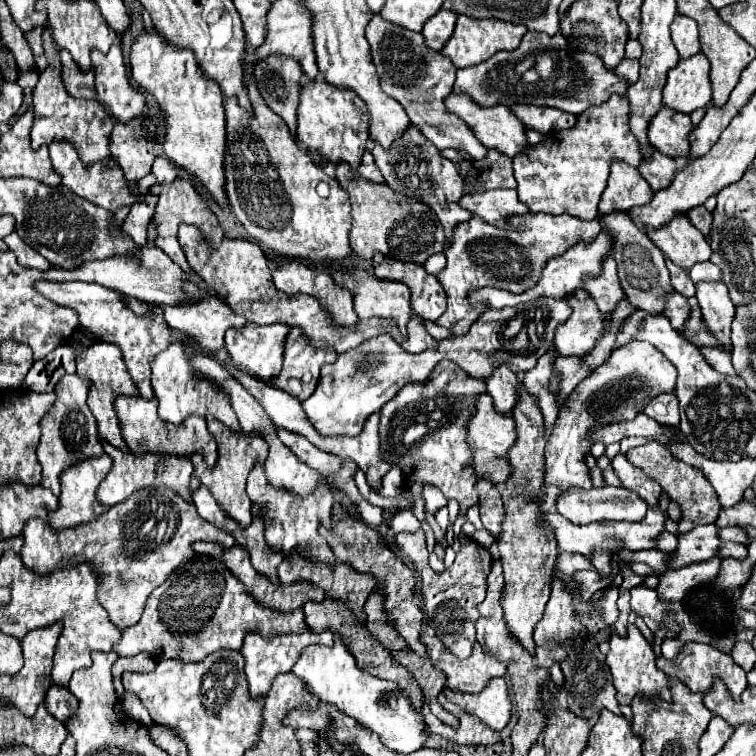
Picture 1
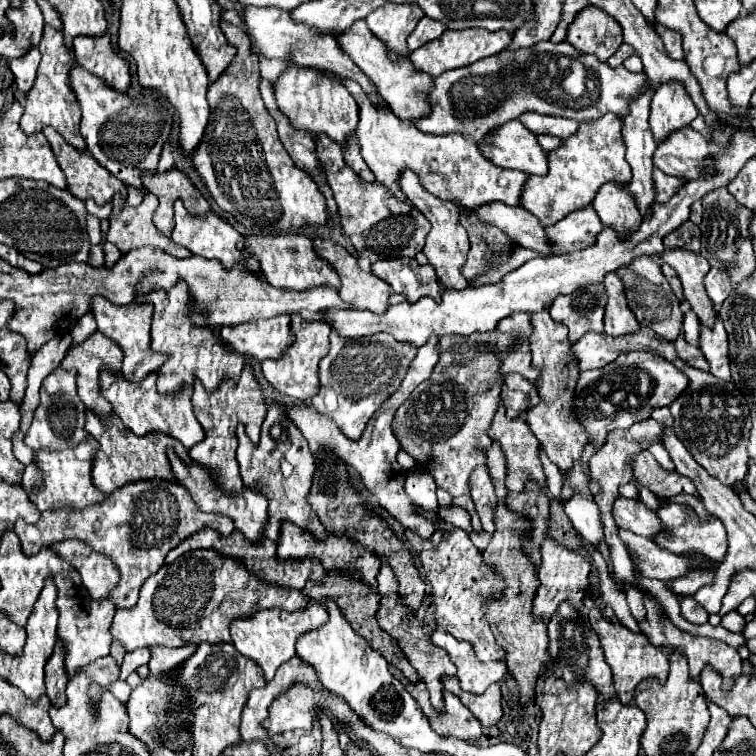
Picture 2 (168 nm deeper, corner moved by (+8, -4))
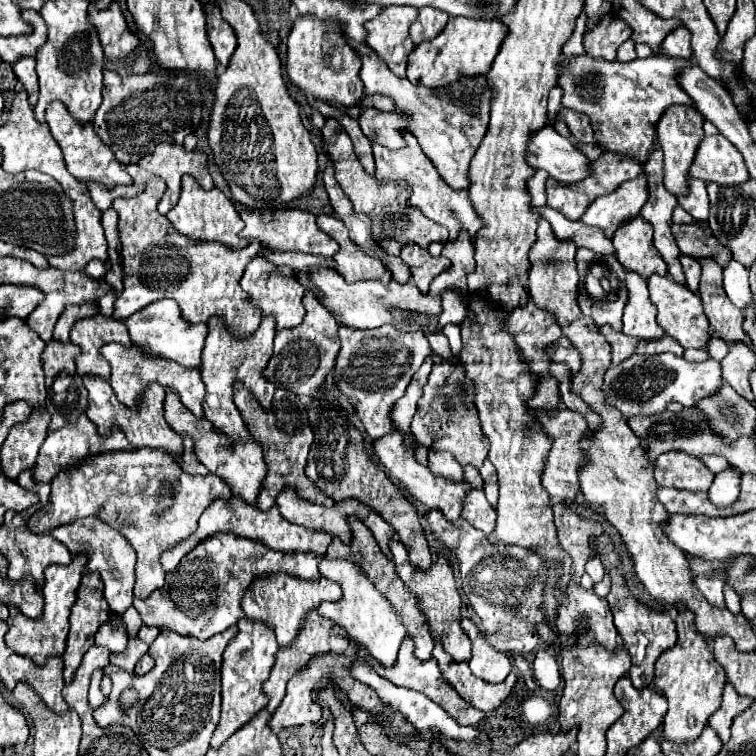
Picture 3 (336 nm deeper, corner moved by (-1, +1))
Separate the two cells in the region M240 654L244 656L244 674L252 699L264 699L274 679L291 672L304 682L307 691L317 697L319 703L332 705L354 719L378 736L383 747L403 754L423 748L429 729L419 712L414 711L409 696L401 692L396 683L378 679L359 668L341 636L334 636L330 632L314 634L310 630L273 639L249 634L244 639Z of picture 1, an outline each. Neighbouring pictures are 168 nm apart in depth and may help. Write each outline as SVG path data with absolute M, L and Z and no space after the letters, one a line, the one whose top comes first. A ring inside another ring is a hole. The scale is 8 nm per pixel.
M307 630L301 634L280 635L273 639L263 639L257 634L246 635L240 654L244 656L244 674L247 677L247 686L252 699L265 698L267 691L272 688L272 682L278 675L291 672L292 667L298 661L302 651L311 644L321 644L322 646L331 647L334 643L334 635L330 632L314 634Z
M341 636L334 637L331 647L321 644L306 647L291 673L304 682L307 691L317 697L319 703L332 705L354 719L360 726L378 736L383 747L403 754L423 748L429 729L419 712L414 711L409 696L401 692L396 683L378 679L359 668Z

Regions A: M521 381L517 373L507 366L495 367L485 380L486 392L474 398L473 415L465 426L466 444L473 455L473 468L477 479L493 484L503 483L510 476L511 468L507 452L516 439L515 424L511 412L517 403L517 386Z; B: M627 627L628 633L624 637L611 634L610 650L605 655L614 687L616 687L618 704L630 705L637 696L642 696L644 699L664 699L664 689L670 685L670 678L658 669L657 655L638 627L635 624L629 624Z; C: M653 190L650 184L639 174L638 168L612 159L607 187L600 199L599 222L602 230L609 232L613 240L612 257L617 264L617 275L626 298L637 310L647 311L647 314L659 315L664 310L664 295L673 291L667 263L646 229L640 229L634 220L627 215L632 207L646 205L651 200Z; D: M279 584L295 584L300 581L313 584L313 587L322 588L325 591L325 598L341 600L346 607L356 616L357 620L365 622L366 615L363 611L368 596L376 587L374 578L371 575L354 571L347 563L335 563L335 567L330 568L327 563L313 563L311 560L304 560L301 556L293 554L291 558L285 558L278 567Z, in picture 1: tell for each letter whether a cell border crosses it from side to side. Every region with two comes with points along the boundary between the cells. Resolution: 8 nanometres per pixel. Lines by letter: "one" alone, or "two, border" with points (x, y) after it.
A: two, border (485, 392), (489, 395), (492, 406), (496, 411), (510, 416)
B: one
C: two, border (626, 212), (614, 209), (610, 212), (599, 214)
D: one

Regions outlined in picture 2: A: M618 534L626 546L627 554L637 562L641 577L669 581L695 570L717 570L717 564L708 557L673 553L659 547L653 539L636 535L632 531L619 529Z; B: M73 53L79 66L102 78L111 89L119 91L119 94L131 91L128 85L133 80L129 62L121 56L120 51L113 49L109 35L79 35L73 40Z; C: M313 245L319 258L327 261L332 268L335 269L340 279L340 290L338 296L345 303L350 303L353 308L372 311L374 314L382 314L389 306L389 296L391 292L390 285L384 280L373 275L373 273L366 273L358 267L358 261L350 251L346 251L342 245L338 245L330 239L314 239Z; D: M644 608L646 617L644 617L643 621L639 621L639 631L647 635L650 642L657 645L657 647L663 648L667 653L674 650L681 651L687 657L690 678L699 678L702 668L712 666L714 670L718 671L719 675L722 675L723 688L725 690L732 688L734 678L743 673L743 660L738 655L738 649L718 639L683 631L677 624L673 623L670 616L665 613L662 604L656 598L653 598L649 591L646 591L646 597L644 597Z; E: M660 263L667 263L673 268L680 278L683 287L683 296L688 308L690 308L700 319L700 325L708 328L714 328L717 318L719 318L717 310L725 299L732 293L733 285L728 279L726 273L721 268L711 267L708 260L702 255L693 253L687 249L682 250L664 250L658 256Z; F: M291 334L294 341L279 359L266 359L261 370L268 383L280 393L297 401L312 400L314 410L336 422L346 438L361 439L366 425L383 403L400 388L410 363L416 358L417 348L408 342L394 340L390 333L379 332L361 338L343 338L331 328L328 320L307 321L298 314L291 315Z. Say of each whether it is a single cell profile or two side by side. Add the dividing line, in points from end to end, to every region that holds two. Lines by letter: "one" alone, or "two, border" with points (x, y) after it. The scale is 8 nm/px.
A: one
B: one
C: one
D: one
E: two, border (711, 267), (706, 272), (703, 282), (707, 296), (717, 307)
F: two, border (332, 329), (328, 335), (329, 350), (318, 363), (318, 390), (311, 399)

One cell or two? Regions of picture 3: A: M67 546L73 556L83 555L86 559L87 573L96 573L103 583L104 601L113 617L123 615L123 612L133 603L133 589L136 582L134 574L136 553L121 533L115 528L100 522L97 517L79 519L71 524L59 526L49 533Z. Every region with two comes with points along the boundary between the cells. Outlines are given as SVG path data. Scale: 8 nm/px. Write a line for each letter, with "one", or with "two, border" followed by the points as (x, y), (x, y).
A: one

